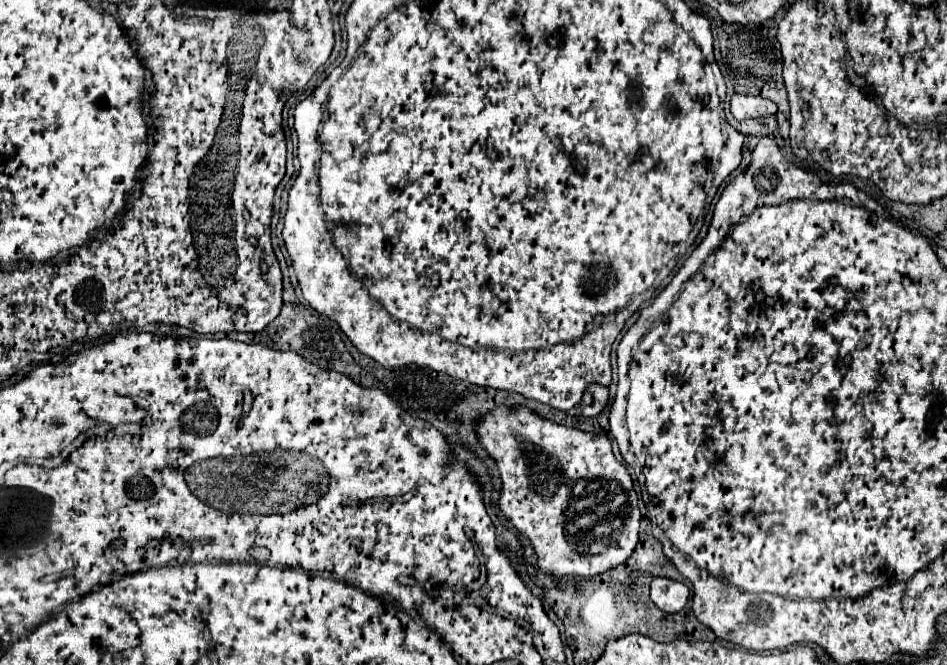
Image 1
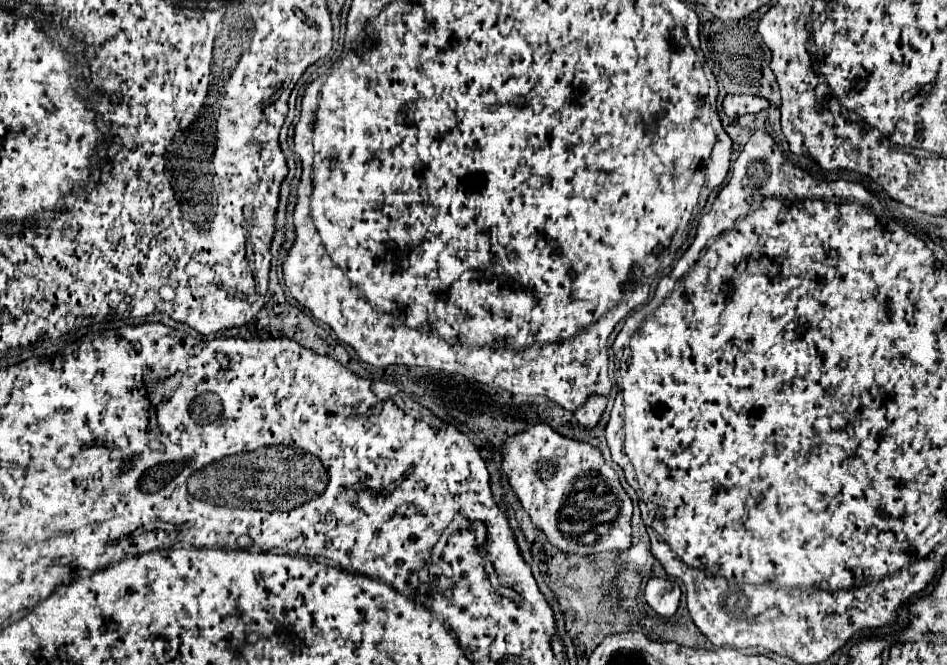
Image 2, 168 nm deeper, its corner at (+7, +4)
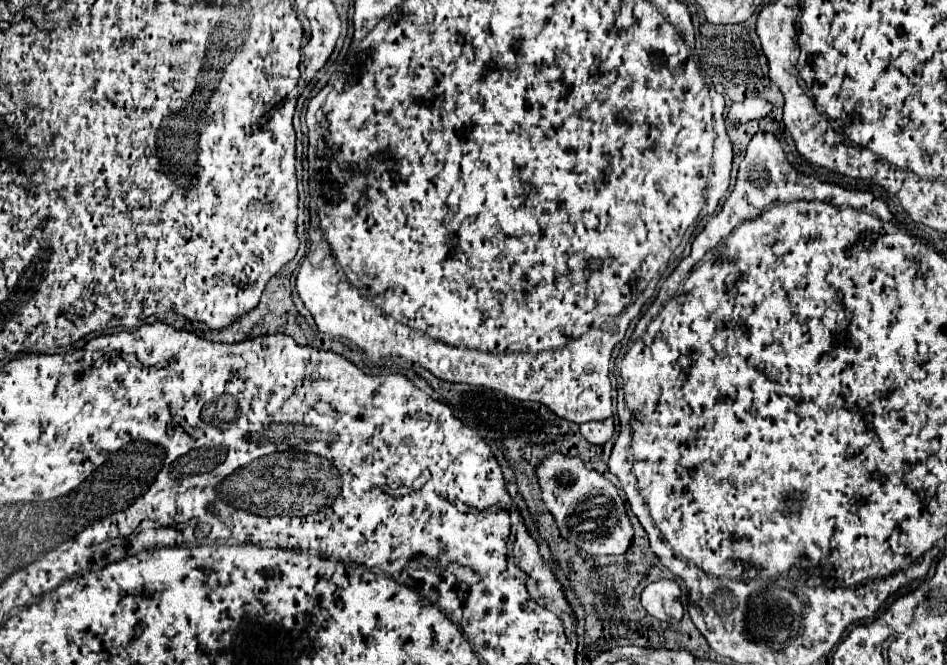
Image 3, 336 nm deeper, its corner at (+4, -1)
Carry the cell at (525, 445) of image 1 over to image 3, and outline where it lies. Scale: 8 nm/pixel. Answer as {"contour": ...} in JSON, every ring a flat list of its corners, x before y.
{"contour":[[552,454,538,468,538,482,540,482,540,490,542,490,542,500,544,500,546,508,552,512,552,516,556,518,560,534,566,540,570,540,572,544,576,544,578,548,582,548,584,552,594,554,594,556,598,556,598,554,624,554,628,550,628,546,632,542,632,534,634,534,632,524,626,516,626,508,624,508,624,502,622,502,618,490,602,474,588,470,580,458]]}

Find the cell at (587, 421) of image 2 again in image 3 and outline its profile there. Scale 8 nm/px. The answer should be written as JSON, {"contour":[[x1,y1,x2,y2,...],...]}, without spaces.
{"contour":[[608,418,606,422,586,422,580,426,580,434,596,446,604,446,614,436,614,422]]}

